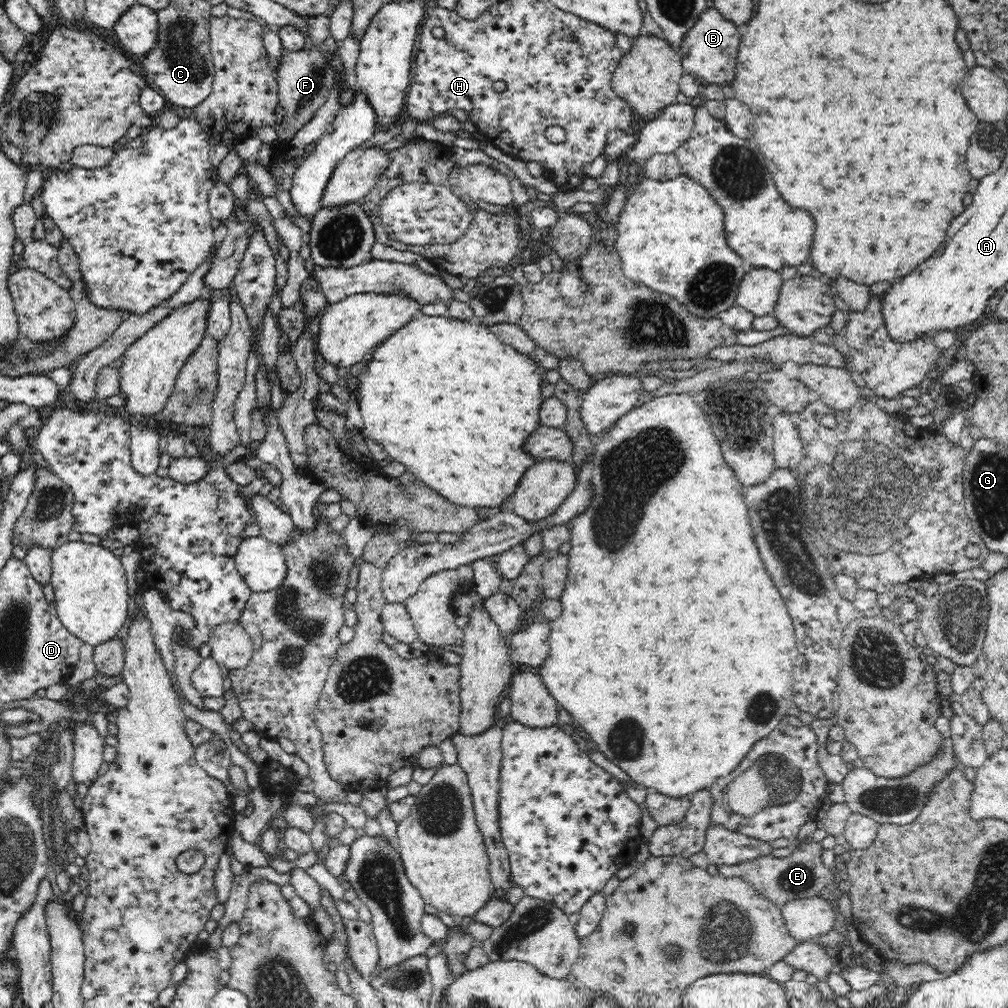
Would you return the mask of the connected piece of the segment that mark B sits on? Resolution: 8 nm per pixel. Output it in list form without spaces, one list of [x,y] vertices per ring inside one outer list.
[[[715,7],[707,8],[692,26],[684,34],[681,42],[681,64],[688,74],[694,75],[706,85],[712,82],[721,85],[729,85],[735,73],[735,62],[740,46],[741,35],[738,28],[731,20],[728,20]]]

